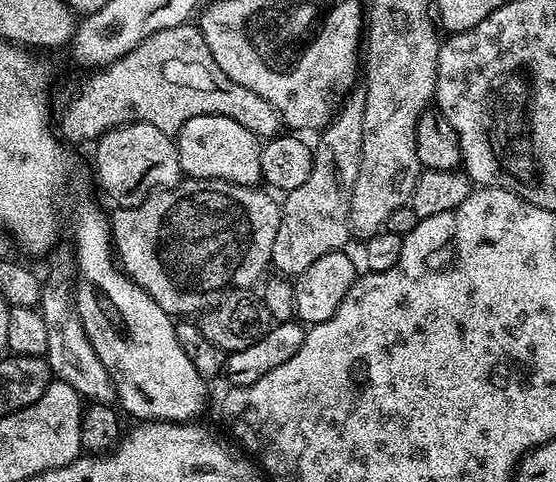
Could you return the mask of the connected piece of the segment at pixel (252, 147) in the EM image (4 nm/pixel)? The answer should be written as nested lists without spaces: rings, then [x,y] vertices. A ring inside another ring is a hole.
[[[198,115],[190,119],[175,134],[180,172],[189,178],[210,179],[211,181],[229,181],[239,185],[261,184],[260,147],[261,138],[256,137],[242,123],[226,119],[222,115]]]

